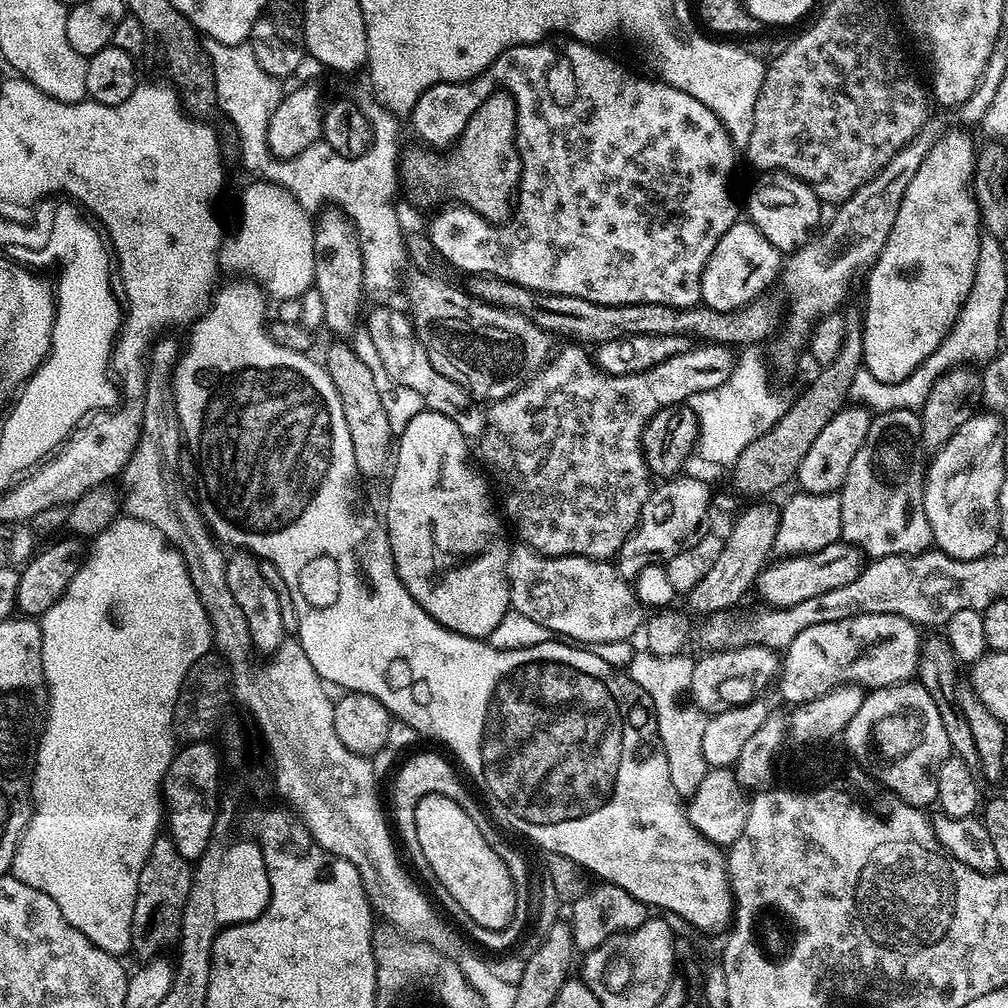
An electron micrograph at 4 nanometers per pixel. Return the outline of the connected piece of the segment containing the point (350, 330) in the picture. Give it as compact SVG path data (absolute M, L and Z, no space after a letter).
M343 215L328 216L319 221L315 229L316 234L316 279L314 287L322 294L322 302L326 305L326 318L324 328L332 331L336 338L350 338L360 324L360 307L364 304L366 293L364 291L364 259L360 249L360 237L356 234L356 227L351 220Z

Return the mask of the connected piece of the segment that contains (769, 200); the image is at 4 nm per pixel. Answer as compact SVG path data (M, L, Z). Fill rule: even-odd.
M760 172L757 177L748 192L747 219L782 254L791 254L806 247L821 227L822 202L814 190L789 172Z

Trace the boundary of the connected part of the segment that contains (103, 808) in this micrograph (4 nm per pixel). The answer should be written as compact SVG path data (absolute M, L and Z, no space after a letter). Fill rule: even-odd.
M124 514L115 520L109 528L97 533L94 537L94 543L96 543L96 549L93 552L91 549L90 555L78 570L78 574L74 576L70 582L70 586L65 590L64 597L58 602L54 602L54 606L50 606L50 610L46 610L44 615L39 617L38 620L40 633L42 634L42 670L48 683L48 714L44 722L44 732L40 735L40 745L36 751L36 770L32 773L32 802L34 805L32 821L29 822L28 829L24 831L24 836L20 839L20 845L12 859L10 872L11 875L16 876L22 882L26 882L26 886L34 886L34 890L42 890L46 894L50 894L50 898L54 898L54 902L58 902L58 910L62 910L62 918L66 918L66 922L70 922L70 926L74 926L82 934L86 934L86 938L90 938L90 942L95 948L101 948L110 953L110 955L120 958L123 957L123 952L125 951L127 953L132 946L132 919L134 918L134 902L138 894L138 878L142 874L142 866L150 854L150 846L154 846L157 835L161 831L162 785L164 783L164 776L168 773L168 767L170 766L172 757L178 751L178 744L174 739L174 725L172 722L174 710L176 709L176 699L180 693L182 682L186 678L188 671L194 666L194 662L198 662L198 658L209 655L213 651L214 645L211 620L208 617L206 606L198 594L198 590L194 588L194 582L191 581L188 567L182 558L182 554L173 544L169 544L168 539L161 532L154 530L154 526L150 526L146 522L136 520L133 516Z

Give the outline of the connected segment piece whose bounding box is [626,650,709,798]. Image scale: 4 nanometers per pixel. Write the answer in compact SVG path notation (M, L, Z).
M647 650L633 656L626 667L626 674L635 684L642 686L652 699L652 711L656 717L656 732L666 750L666 766L670 766L670 782L682 798L689 798L698 790L709 766L702 754L702 734L706 734L709 717L692 703L692 675L696 660L688 655L660 657Z

